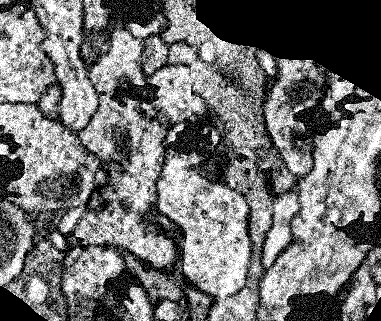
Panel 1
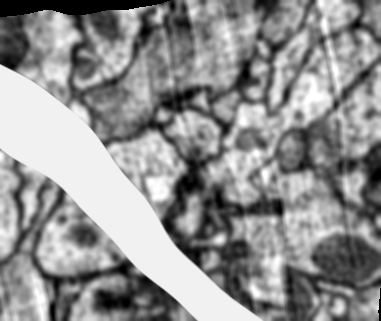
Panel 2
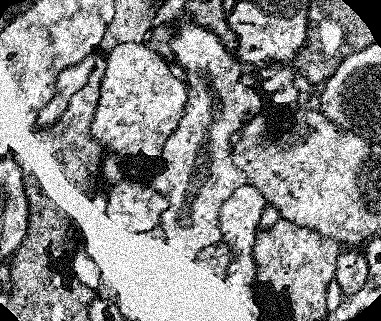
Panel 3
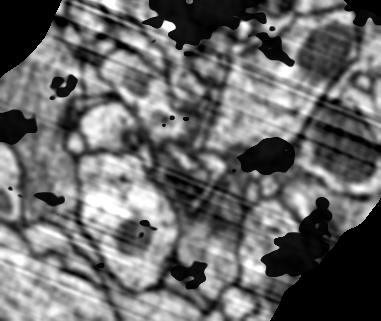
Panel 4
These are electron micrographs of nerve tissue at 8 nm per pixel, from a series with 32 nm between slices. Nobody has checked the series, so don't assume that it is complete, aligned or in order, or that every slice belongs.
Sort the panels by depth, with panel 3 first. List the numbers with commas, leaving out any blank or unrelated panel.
3, 1, 2, 4

